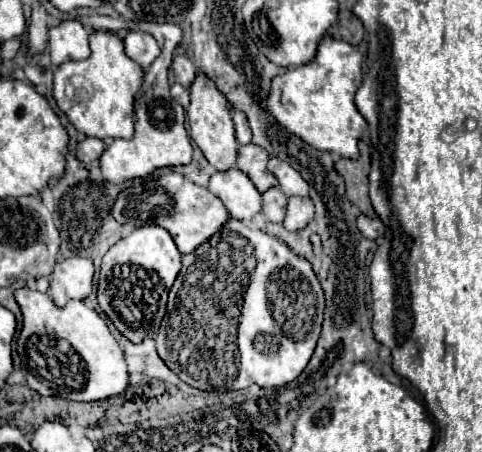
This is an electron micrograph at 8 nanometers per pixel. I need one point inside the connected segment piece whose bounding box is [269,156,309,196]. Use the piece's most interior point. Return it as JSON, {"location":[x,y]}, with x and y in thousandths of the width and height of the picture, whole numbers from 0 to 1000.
{"location":[602,403]}

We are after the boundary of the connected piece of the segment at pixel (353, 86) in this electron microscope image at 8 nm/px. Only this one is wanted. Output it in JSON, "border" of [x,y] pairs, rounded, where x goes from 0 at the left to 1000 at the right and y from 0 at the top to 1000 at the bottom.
{"border":[[[666,84],[658,119],[645,137],[595,150],[591,164],[562,177],[562,195],[550,221],[554,248],[608,301],[624,305],[658,332],[678,332],[705,350],[741,350],[741,314],[761,288],[757,261],[737,239],[737,204],[753,177],[753,124],[749,115],[695,84]]]}

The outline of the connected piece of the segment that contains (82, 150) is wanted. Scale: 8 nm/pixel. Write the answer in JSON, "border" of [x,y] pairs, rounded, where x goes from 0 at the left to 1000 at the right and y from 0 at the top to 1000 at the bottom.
{"border":[[[176,305],[160,314],[160,354],[168,358],[193,358],[214,341],[218,314],[205,305]]]}

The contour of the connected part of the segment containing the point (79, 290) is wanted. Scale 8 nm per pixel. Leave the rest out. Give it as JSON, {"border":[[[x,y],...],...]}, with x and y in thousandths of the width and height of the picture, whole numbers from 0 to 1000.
{"border":[[[168,566],[122,575],[106,606],[102,650],[118,677],[139,673],[143,659],[172,664],[193,642],[193,580]]]}

